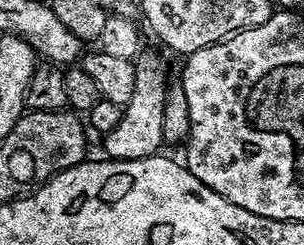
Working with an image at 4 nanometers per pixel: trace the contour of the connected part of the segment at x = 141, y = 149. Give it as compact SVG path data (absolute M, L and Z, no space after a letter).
M142 51L135 60L135 91L131 93L131 102L124 104L125 113L119 122L119 126L115 126L115 130L104 133L106 157L114 160L138 160L139 158L147 158L154 155L158 151L157 147L163 144L163 110L165 109L165 95L169 89L171 77L165 69L165 60L157 52Z

